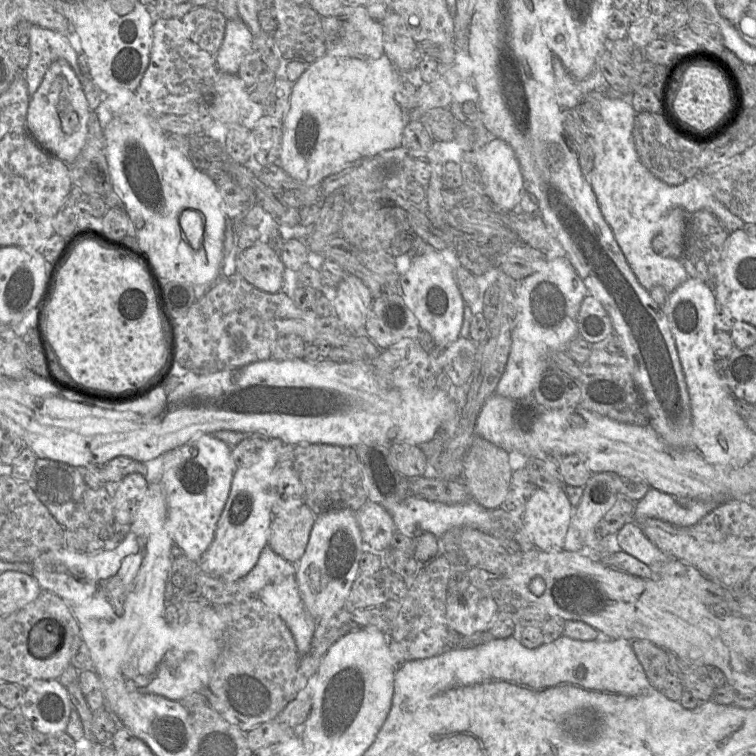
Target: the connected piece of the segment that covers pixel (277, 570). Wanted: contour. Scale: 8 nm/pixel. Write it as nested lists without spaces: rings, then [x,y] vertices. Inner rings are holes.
[[[266,546],[253,569],[241,579],[242,588],[254,597],[258,597],[272,611],[278,614],[291,631],[297,652],[301,656],[311,652],[311,643],[317,620],[305,607],[296,580],[296,566],[276,554]]]

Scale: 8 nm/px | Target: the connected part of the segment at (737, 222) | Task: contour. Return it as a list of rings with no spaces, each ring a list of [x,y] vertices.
[[[605,97],[598,102],[598,113],[596,133],[589,136],[588,144],[594,154],[589,183],[600,211],[642,287],[649,291],[660,285],[671,292],[688,278],[687,272],[680,259],[663,257],[652,249],[652,239],[659,233],[659,222],[670,209],[680,207],[688,215],[699,210],[708,210],[729,233],[744,229],[745,223],[714,197],[700,176],[694,176],[680,185],[670,186],[642,165],[633,140],[637,113],[631,106],[629,97]]]

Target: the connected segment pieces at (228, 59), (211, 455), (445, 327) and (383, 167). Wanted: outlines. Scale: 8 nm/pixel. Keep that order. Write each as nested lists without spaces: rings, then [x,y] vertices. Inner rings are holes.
[[[239,18],[227,20],[225,35],[215,56],[219,72],[237,74],[243,57],[255,49],[255,37]]]
[[[203,434],[162,455],[161,485],[167,506],[167,528],[173,544],[180,547],[190,560],[199,561],[214,539],[236,470],[231,451],[232,449],[225,442],[212,434]]]
[[[429,251],[414,257],[407,272],[399,279],[401,295],[417,318],[421,330],[431,334],[436,346],[444,348],[460,337],[463,321],[464,300],[454,270],[439,251]]]
[[[326,53],[310,63],[300,78],[292,83],[288,111],[282,120],[281,153],[277,165],[289,176],[307,185],[315,185],[330,175],[345,172],[350,183],[342,191],[349,200],[382,189],[403,195],[404,188],[413,180],[415,159],[401,145],[407,119],[394,99],[397,72],[385,54],[368,60]]]

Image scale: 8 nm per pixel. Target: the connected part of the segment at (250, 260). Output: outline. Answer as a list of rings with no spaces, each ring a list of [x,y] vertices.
[[[258,241],[239,251],[236,272],[248,283],[266,293],[277,293],[284,284],[285,266],[271,244]]]

